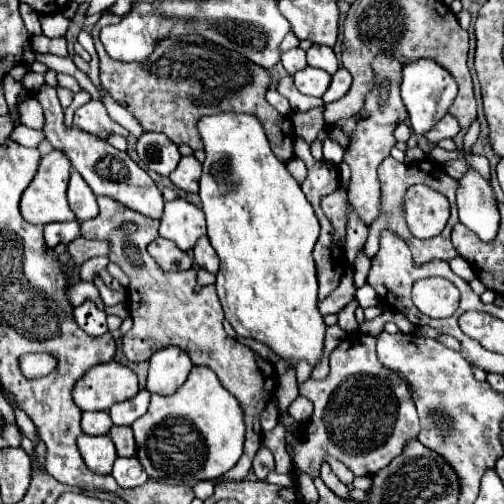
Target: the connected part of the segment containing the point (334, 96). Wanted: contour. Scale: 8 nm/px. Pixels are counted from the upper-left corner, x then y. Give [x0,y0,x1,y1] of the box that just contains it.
[323,67,351,103]

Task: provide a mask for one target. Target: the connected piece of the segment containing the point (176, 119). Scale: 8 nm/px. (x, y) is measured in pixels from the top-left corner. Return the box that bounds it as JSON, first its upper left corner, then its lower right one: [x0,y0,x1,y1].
[93,11,293,163]

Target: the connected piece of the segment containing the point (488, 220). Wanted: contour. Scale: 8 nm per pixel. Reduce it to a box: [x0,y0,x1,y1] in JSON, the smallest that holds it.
[457,171,499,243]

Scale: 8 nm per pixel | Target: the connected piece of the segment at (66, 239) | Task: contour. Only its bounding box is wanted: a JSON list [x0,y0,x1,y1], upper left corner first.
[45,221,79,247]

